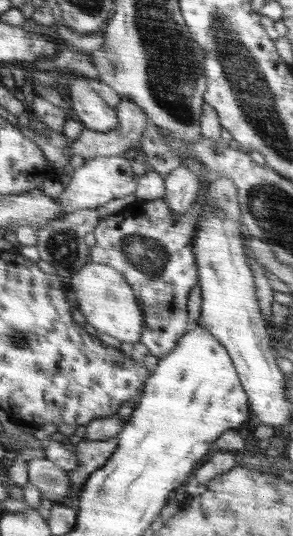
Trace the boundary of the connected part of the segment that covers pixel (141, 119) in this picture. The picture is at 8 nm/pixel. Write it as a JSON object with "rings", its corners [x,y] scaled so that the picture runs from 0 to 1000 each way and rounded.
{"rings":[[[413,183],[406,196],[420,233],[372,246],[283,243],[222,280],[239,295],[249,289],[276,289],[290,299],[331,291],[413,291],[437,280],[474,278],[478,257],[515,228],[457,188]]]}

